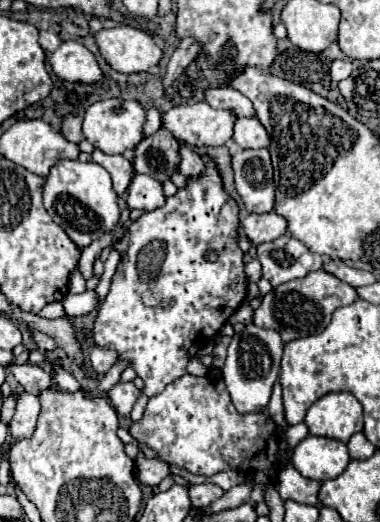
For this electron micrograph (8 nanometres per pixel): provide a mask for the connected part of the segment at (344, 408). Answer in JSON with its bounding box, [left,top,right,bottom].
[304,392,362,442]

